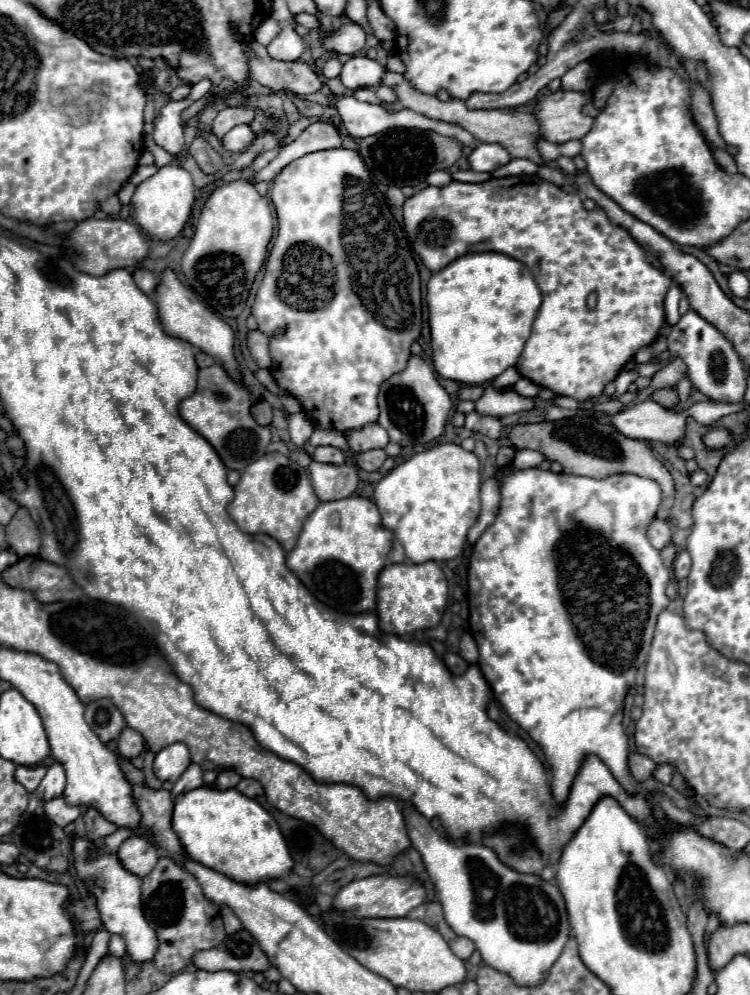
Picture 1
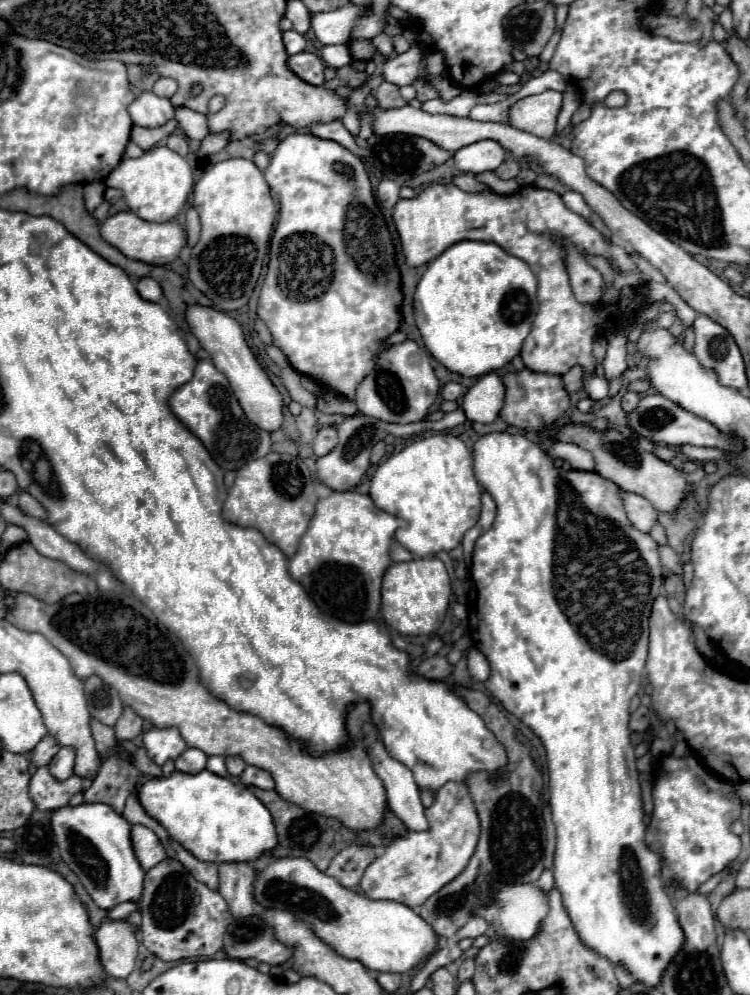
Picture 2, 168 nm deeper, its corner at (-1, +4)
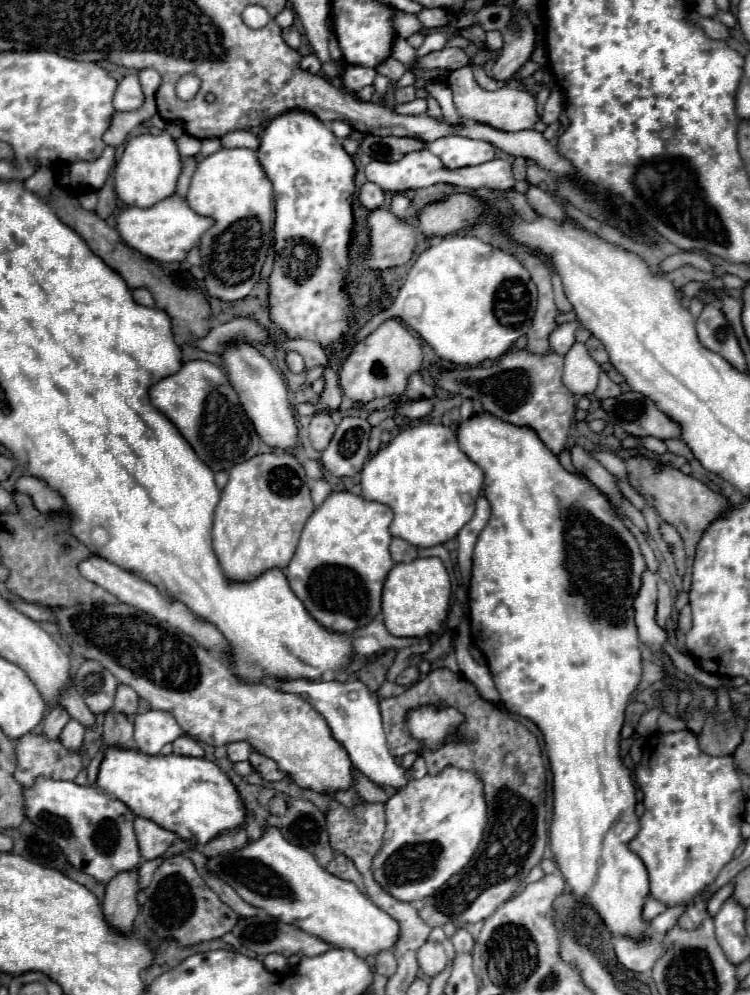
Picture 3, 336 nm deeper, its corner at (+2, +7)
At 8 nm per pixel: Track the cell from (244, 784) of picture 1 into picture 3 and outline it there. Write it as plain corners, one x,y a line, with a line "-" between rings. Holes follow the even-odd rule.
252,752
250,754
250,764
268,782
274,782
274,780
282,780
284,778
284,772
278,768
278,764
274,760
270,760
268,756
262,756
260,752

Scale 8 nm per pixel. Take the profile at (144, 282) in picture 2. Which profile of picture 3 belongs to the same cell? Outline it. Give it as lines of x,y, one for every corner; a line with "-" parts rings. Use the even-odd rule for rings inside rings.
136,288
136,290
132,290
132,298
134,298
138,304
142,304
142,306
148,306
148,308
154,306
154,298
152,298
152,294
150,294
148,290
144,290
144,288

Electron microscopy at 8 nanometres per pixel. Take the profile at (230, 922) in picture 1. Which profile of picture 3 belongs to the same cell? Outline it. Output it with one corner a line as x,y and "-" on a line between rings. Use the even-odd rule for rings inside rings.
234,828
234,830
224,830
222,834
218,834
214,840
206,842
204,846
200,846
198,850
204,856
216,856
216,854
226,854
232,850
238,850
246,844
248,836
244,832
244,828

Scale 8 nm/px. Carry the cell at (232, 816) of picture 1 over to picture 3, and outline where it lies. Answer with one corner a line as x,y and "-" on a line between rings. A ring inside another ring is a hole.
108,746
94,784
104,794
124,802
136,816
154,820
180,838
202,846
226,828
238,828
246,820
244,802
228,776
206,758
146,756
132,748

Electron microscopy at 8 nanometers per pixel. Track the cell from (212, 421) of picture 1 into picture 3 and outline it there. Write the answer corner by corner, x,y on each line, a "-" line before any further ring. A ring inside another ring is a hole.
206,360
184,362
176,374
156,382
148,394
152,404
182,432
198,458
210,470
228,472
232,466
258,454
260,438
244,408
240,406
240,400
228,382
226,372
216,364

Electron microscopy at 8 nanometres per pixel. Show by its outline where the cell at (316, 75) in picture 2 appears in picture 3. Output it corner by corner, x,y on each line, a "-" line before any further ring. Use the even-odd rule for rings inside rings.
314,54
304,56
304,58
302,58
302,62
300,62
300,66
302,66
306,72
312,72
312,74
318,74
318,72
320,72
320,68
322,68
320,60
318,60

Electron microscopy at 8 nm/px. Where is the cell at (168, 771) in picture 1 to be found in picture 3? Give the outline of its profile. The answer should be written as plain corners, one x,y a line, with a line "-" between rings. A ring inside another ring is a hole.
148,710
134,716
134,742
144,754
158,754
168,742
182,736
182,728
170,712

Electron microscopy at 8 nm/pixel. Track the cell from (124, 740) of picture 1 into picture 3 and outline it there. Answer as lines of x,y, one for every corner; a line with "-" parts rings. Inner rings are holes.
118,684
116,698
114,698
114,710
124,712
128,716
138,712
138,694
128,684

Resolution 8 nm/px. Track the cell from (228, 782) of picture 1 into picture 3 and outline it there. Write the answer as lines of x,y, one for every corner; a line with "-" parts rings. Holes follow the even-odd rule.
230,742
228,744
228,758
232,760
232,762
240,762
240,760
248,760
248,756
250,756
250,752
252,752
252,746
248,744
248,742

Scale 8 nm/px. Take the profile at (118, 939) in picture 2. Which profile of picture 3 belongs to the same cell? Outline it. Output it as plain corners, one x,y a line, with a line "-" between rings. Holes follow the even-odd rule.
134,868
134,872
118,872
118,876
106,884
106,898
102,902
104,916
124,934
132,932
132,922
138,914
138,890
138,868

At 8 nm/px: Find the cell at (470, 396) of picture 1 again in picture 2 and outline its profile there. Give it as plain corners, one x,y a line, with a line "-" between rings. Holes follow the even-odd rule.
447,383
443,389
441,389
441,397
445,399
445,401
455,401
455,399
459,399
459,397
463,397
467,393
467,387
465,385
461,385
461,383

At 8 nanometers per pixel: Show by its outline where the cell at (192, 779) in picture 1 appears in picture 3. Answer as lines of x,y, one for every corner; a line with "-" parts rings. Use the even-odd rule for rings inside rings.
180,736
178,740
174,740
174,754
180,756
204,756
204,748
198,740
190,738
190,736

